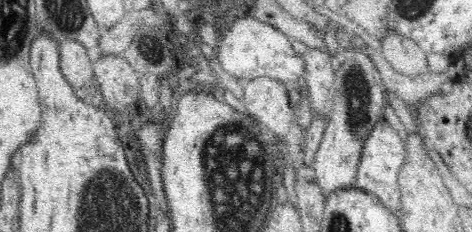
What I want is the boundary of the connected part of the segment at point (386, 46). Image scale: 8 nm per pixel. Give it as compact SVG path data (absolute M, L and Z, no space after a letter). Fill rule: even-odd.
M389 28L387 34L380 37L380 41L382 45L380 53L384 53L384 57L390 61L394 70L410 78L429 75L427 53L415 41Z

